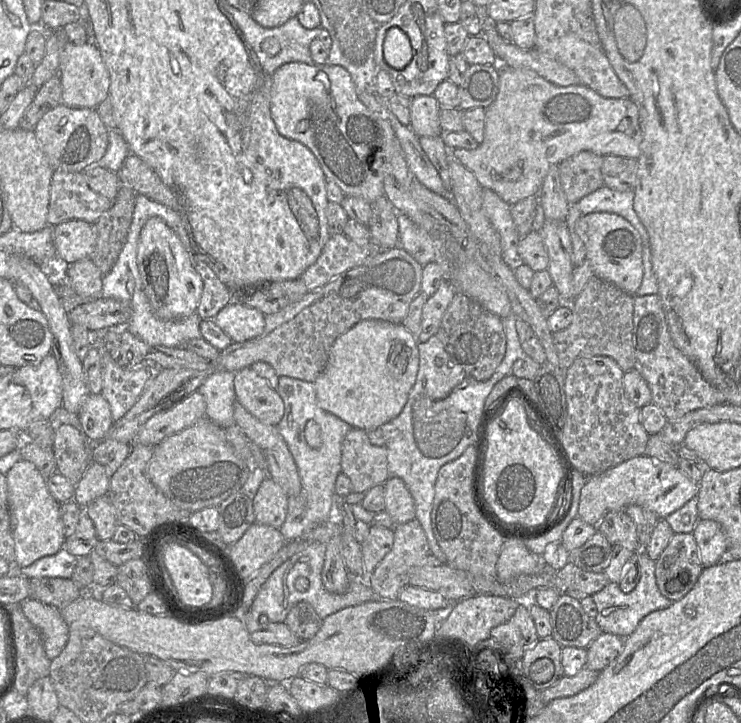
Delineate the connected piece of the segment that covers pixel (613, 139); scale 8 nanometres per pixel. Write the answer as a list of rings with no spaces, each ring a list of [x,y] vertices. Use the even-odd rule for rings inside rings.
[[[499,65],[499,89],[494,102],[486,108],[484,139],[474,150],[450,150],[450,154],[476,177],[482,188],[495,192],[513,205],[527,197],[538,196],[552,165],[581,151],[600,156],[614,155],[637,159],[643,135],[636,104],[628,98],[604,98],[584,85],[556,86],[528,68]]]

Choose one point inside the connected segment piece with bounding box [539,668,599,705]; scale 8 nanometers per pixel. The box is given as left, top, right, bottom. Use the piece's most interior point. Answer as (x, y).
(567, 686)

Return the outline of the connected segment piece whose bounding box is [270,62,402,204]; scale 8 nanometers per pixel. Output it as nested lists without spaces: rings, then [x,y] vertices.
[[[291,62],[280,66],[271,75],[271,98],[270,98],[271,117],[275,123],[278,132],[291,140],[298,141],[305,145],[316,157],[321,169],[326,177],[326,180],[334,182],[345,194],[345,196],[363,198],[368,203],[372,203],[378,198],[385,195],[383,179],[387,170],[387,164],[395,154],[402,153],[400,143],[395,136],[390,122],[386,119],[383,113],[373,113],[358,99],[356,86],[351,78],[350,73],[339,65],[308,65],[302,62]]]

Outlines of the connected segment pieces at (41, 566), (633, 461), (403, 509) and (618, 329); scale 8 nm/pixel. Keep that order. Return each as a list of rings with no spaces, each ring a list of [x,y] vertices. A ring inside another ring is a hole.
[[[61,548],[56,554],[41,557],[27,567],[12,566],[11,573],[27,578],[65,578],[71,579],[77,557]]]
[[[645,454],[639,455],[590,477],[581,490],[577,517],[597,526],[607,513],[624,511],[629,505],[639,505],[655,512],[659,519],[665,519],[698,496],[698,486],[699,483],[681,472],[678,466]]]
[[[388,477],[384,483],[385,510],[395,525],[415,519],[414,500],[404,481],[399,477]]]
[[[592,275],[583,290],[568,304],[571,305],[572,322],[567,328],[552,334],[559,367],[568,369],[574,360],[580,357],[607,356],[612,358],[624,373],[634,368],[634,296]]]

